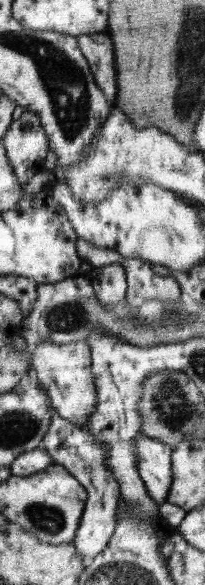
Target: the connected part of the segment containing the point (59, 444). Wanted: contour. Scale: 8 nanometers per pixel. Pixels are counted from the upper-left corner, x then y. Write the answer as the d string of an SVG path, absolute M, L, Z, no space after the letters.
M50 401L50 412L53 415L53 425L50 425L49 433L44 437L44 449L46 449L51 461L63 465L88 489L89 500L86 502L84 517L78 526L77 537L74 538L74 547L78 549L78 555L90 562L99 553L104 551L108 541L115 532L118 515L118 502L121 492L114 473L106 467L108 449L98 443L88 431L78 427L70 420L66 420L58 414L58 410Z

